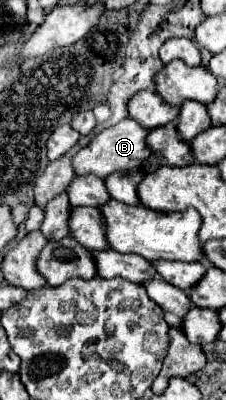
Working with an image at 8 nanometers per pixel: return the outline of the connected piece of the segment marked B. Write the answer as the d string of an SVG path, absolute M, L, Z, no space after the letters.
M125 118L119 124L105 128L101 134L93 136L93 140L73 156L75 174L97 174L99 178L107 178L113 172L129 172L139 168L141 162L149 156L149 148L145 146L145 134L149 134L147 128L143 128L131 118Z

